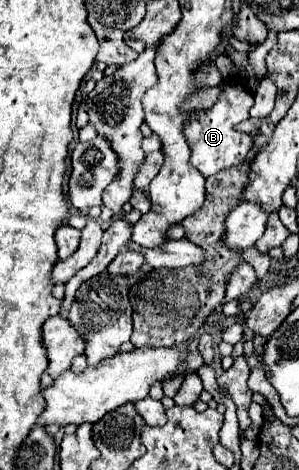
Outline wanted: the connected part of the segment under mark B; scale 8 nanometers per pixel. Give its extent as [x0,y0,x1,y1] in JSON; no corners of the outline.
[185,81,253,175]

